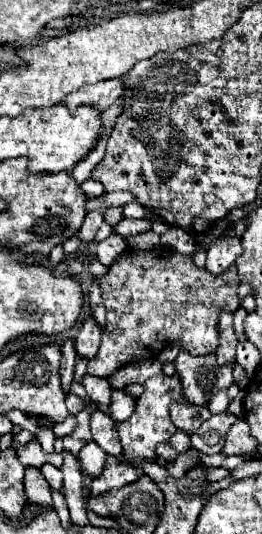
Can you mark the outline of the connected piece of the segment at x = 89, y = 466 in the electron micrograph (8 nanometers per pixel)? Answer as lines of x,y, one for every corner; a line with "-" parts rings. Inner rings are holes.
91,440
86,446
81,448
78,460
83,476
89,476
91,480
97,478
103,472
103,464
105,464
105,450
101,450
97,443

